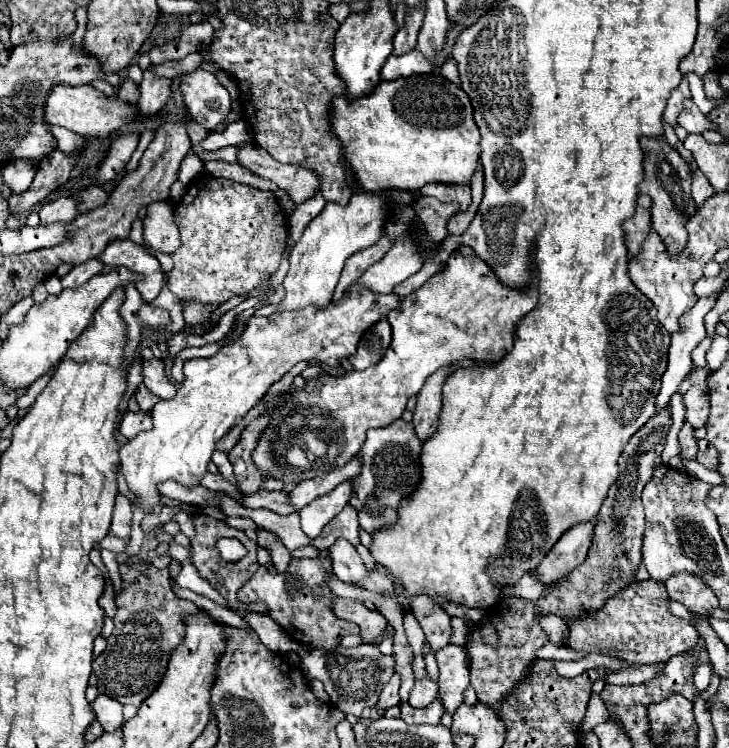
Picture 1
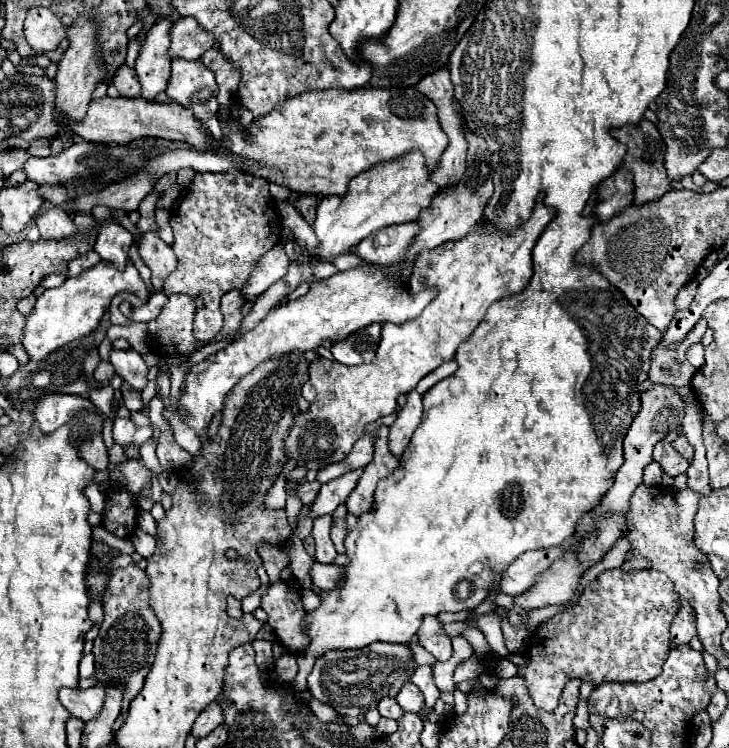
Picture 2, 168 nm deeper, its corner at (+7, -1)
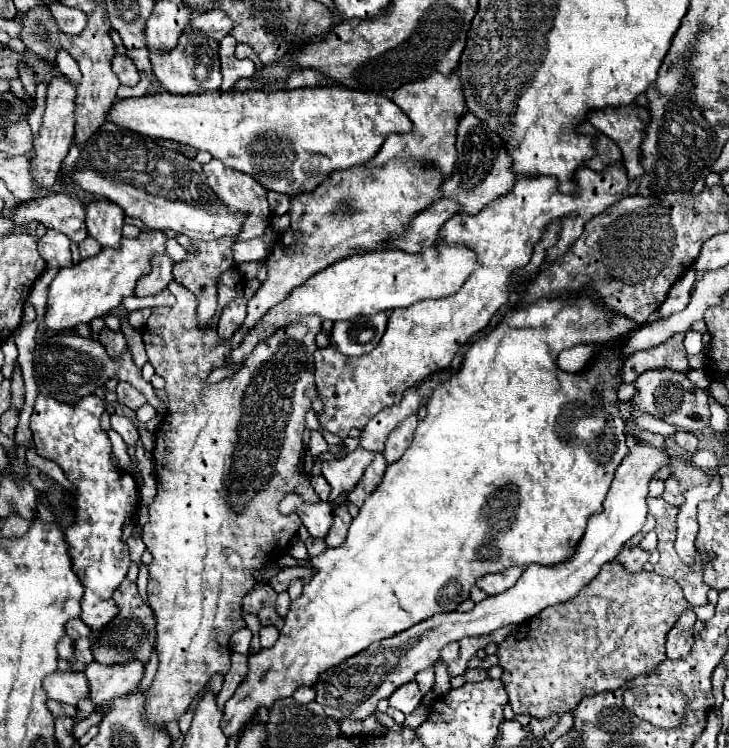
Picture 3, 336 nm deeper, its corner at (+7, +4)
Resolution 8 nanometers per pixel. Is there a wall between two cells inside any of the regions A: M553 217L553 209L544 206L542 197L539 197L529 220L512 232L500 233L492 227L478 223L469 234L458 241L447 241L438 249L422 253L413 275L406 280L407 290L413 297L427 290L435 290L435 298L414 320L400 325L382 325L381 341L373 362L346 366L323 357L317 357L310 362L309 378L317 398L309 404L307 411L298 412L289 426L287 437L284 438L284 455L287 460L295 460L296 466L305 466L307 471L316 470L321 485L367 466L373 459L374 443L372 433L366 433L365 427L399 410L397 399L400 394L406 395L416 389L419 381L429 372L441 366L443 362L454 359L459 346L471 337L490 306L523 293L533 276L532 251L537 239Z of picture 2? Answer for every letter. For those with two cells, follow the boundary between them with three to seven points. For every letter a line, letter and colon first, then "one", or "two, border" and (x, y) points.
A: two, border (365, 432), (342, 459), (329, 463), (318, 473)

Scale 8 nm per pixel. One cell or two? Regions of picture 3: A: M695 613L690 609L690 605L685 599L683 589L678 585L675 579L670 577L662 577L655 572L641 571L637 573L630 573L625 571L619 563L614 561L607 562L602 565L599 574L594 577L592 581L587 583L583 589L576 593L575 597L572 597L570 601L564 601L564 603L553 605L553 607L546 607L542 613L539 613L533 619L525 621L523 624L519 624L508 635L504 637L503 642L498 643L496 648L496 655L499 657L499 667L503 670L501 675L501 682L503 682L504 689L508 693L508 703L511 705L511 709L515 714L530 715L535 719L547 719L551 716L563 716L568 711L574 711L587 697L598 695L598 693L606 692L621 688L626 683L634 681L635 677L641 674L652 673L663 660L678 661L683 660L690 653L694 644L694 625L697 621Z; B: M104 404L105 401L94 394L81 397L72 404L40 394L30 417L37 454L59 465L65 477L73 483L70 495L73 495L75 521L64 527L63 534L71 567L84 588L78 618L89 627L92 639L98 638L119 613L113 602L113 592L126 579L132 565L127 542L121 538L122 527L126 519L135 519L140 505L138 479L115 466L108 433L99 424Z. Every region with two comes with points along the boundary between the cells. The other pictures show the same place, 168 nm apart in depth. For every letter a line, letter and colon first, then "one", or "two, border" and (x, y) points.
A: two, border (689, 608), (678, 617), (666, 635), (666, 659)
B: one

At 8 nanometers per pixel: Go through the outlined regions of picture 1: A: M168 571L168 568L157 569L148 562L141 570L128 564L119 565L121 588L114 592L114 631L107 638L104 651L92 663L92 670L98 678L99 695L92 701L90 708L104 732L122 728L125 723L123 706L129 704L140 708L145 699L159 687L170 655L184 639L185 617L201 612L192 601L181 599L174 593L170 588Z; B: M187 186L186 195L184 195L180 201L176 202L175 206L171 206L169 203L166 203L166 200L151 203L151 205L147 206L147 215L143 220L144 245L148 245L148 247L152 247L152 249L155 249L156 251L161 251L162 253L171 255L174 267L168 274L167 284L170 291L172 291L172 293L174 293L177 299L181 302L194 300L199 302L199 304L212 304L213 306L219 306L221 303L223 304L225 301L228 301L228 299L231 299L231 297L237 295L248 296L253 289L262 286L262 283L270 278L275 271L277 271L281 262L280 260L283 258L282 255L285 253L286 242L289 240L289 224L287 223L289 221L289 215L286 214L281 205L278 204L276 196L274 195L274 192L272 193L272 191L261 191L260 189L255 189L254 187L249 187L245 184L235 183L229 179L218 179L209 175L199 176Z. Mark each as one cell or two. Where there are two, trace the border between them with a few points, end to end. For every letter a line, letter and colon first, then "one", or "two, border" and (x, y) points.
A: two, border (99, 694), (103, 693), (114, 698), (122, 706)
B: two, border (173, 206), (173, 219), (179, 232), (180, 244), (172, 255)

